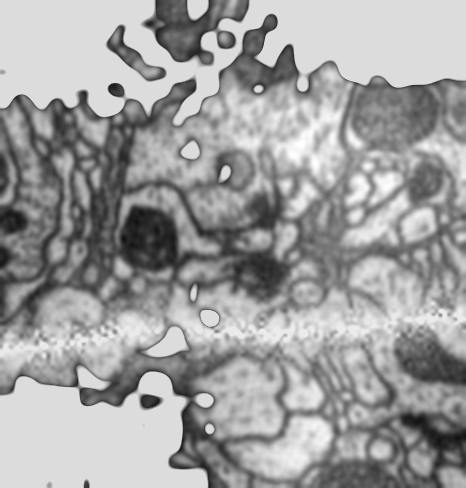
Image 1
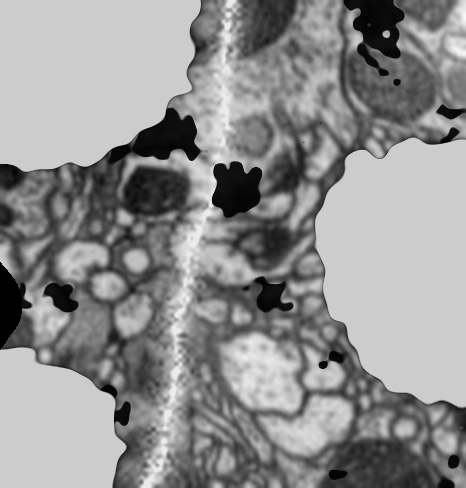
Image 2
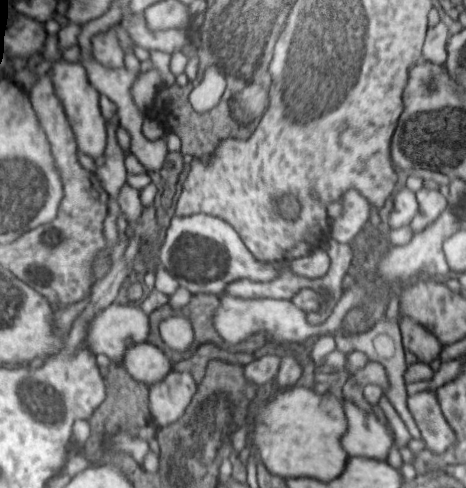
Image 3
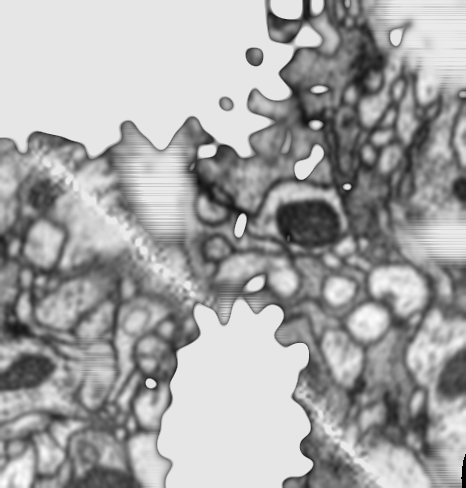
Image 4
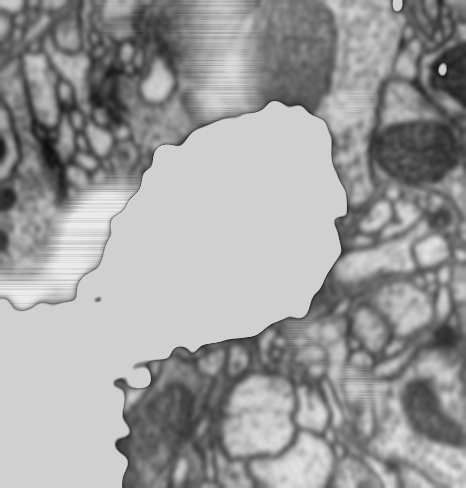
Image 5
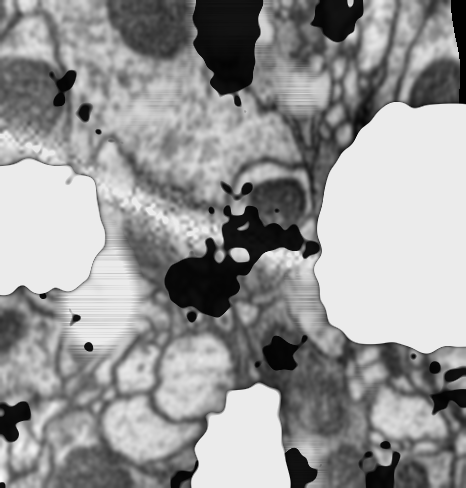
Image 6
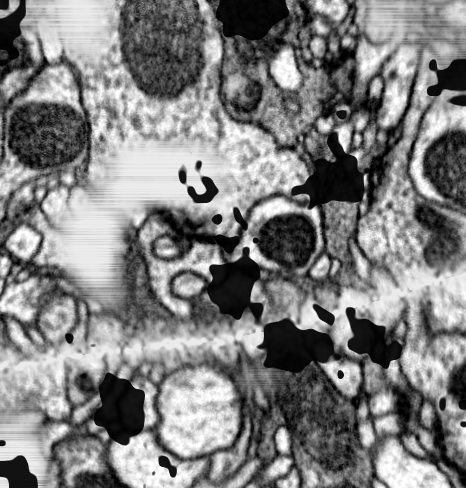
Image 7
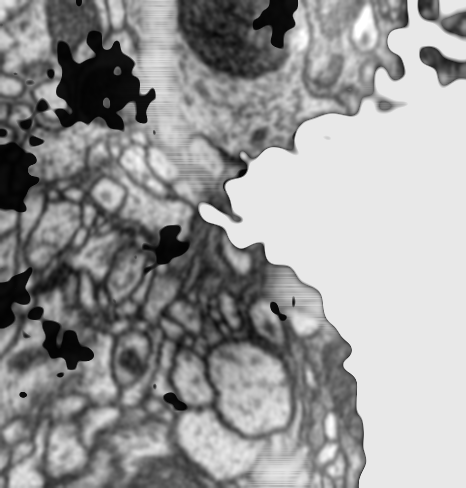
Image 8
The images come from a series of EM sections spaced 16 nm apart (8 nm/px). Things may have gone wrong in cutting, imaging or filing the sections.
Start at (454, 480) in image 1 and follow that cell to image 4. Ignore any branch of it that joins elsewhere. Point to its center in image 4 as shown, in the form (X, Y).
(21, 473)

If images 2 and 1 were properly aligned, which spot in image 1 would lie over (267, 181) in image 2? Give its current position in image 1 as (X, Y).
(246, 216)

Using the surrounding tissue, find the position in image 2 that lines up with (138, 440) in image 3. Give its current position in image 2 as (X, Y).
(101, 359)

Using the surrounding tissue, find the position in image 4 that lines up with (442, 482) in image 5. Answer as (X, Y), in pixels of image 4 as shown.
(4, 419)

